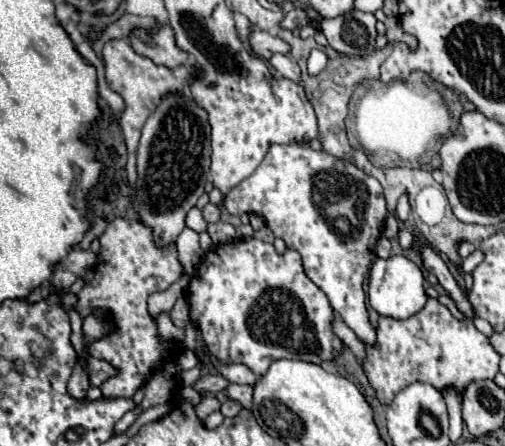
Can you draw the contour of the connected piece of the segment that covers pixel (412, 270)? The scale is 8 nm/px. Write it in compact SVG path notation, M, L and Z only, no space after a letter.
M392 255L388 259L376 259L368 271L368 303L374 311L394 319L408 319L410 315L418 313L424 303L428 301L424 293L424 275L404 255Z

